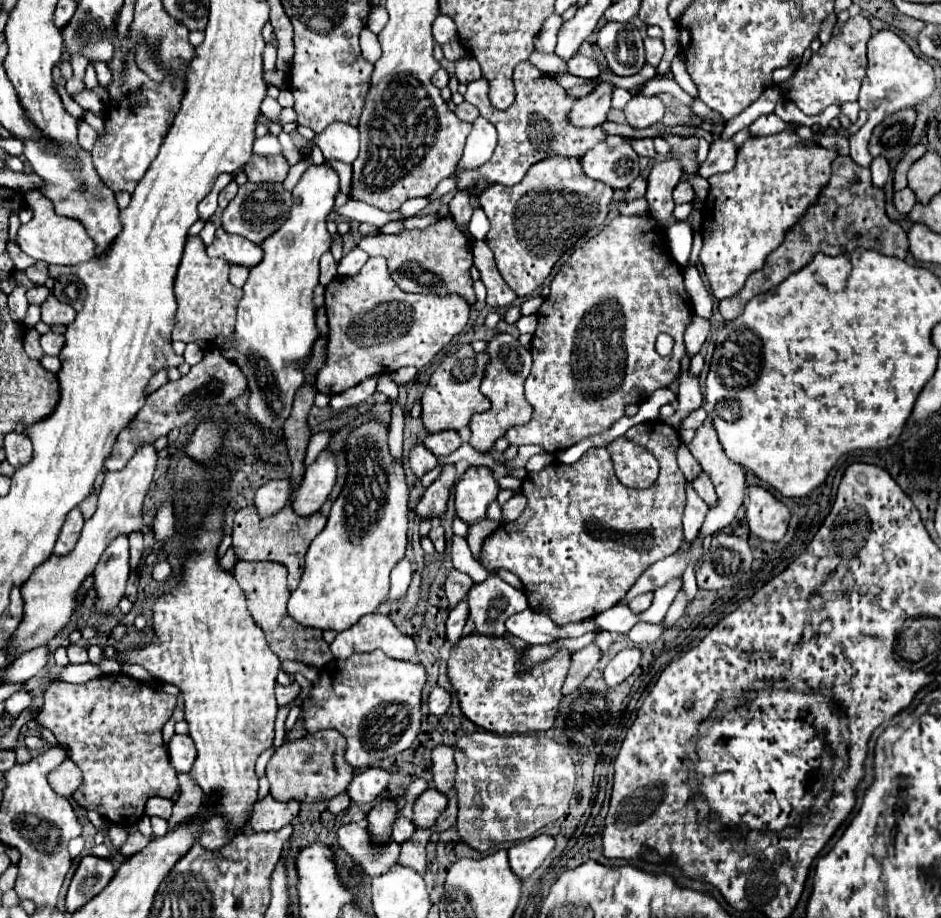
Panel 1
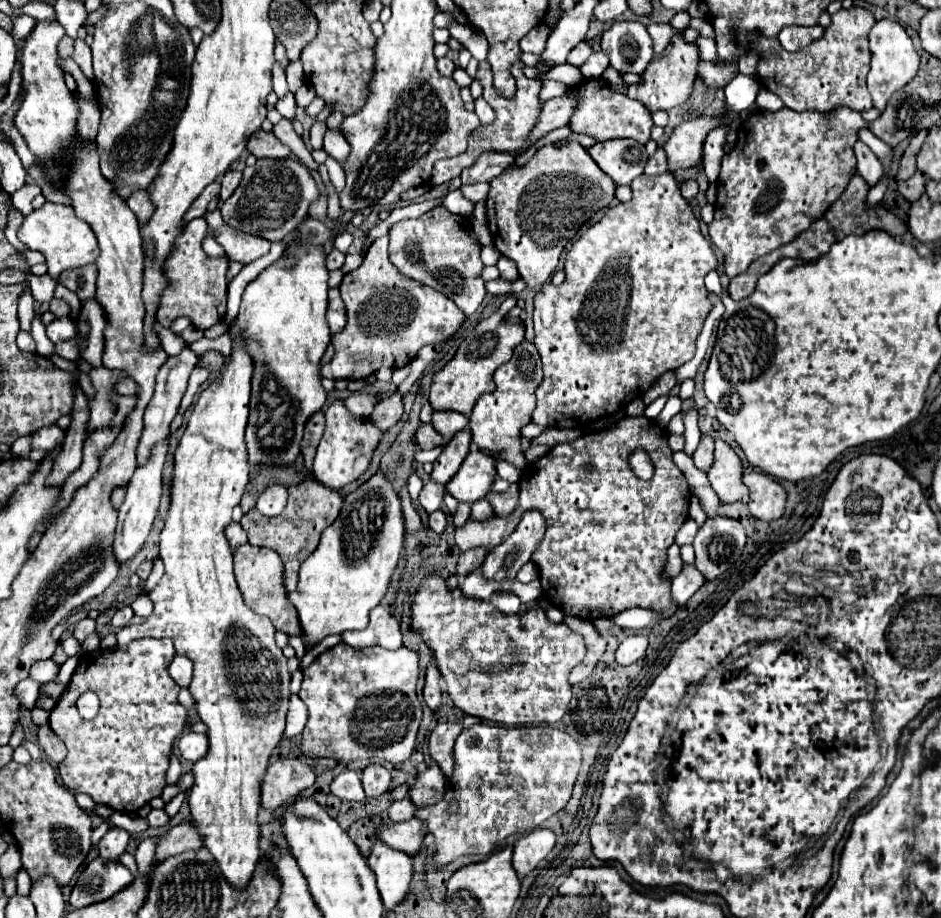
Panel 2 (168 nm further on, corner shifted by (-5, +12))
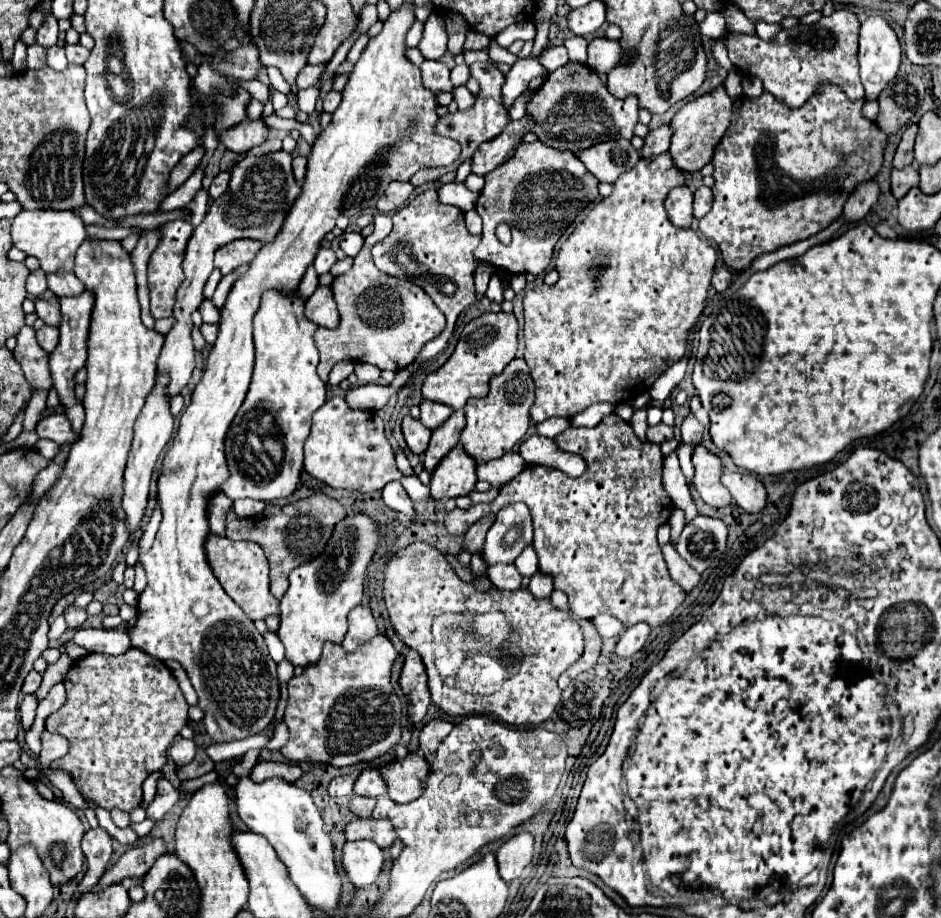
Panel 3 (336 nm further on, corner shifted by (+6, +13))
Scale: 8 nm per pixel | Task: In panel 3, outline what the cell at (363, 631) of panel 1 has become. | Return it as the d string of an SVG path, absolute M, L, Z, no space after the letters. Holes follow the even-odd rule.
M357 605L351 613L349 613L349 631L345 635L343 641L343 649L345 651L355 651L357 645L363 645L365 641L373 639L379 631L377 631L377 623L375 617L371 615L369 607Z

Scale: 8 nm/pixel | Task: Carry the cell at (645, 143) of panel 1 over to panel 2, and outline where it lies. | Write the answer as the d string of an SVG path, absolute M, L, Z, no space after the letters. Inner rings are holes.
M590 78L584 80L578 86L580 104L576 106L576 112L570 120L570 126L574 132L590 134L596 140L612 140L612 138L632 138L640 144L646 144L650 140L650 130L654 126L650 112L636 100L628 98L626 94L620 94L612 90L602 78Z

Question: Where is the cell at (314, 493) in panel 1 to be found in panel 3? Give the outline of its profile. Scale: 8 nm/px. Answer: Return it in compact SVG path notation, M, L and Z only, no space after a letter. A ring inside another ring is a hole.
M333 397L329 399L315 415L313 415L313 427L311 435L305 441L305 471L313 475L315 479L335 487L335 489L349 489L349 491L381 491L387 483L399 481L403 487L411 493L413 501L429 499L429 487L423 487L423 483L411 475L401 475L401 471L395 465L393 449L383 433L383 421L375 411L361 411L351 409L345 401L345 397Z

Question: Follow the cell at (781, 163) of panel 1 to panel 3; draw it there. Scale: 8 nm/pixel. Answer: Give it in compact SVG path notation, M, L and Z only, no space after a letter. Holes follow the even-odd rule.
M823 85L823 93L815 93L815 97L799 109L779 105L767 91L759 97L741 95L733 101L731 123L713 157L713 209L699 221L699 231L719 247L727 267L743 271L761 253L771 253L779 247L817 235L841 217L843 205L855 185L877 177L889 137L875 127L873 121L861 115L863 103L865 99L847 101L847 95L841 89L835 89L835 85Z

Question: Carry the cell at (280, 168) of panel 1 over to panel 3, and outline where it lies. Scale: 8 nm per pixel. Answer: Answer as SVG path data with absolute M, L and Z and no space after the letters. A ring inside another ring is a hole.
M243 119L239 125L225 129L219 135L219 141L233 153L245 153L251 147L257 147L263 141L267 141L267 131L269 129L261 119L257 119L257 121Z

